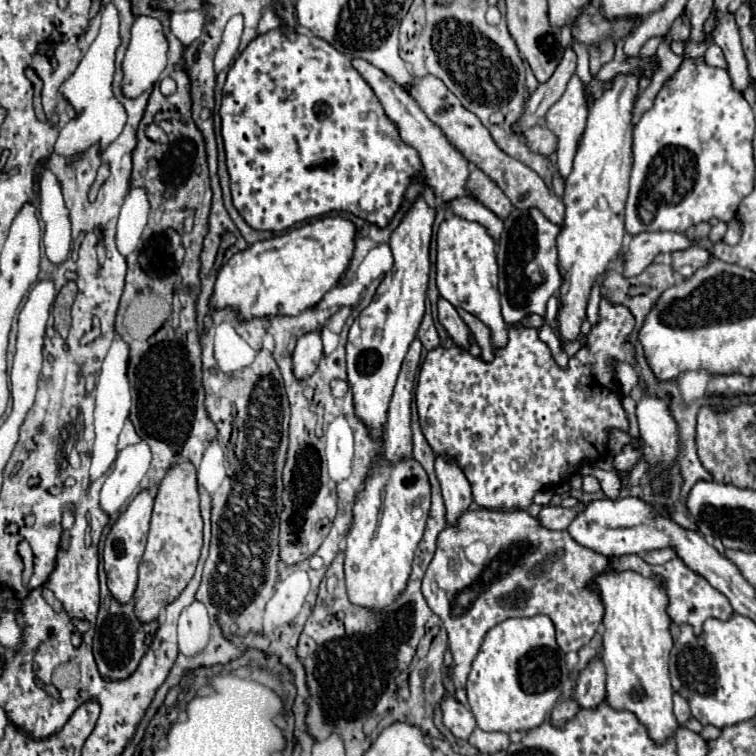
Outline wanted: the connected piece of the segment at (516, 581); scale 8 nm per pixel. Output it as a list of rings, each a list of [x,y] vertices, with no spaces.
[[[469,510],[459,518],[459,524],[455,528],[445,528],[439,534],[435,558],[423,578],[423,596],[429,608],[443,620],[449,634],[455,700],[459,704],[467,704],[465,682],[471,670],[471,662],[483,644],[485,632],[501,620],[547,614],[555,624],[557,644],[563,652],[577,652],[583,644],[587,644],[597,632],[603,618],[603,604],[597,592],[591,588],[591,580],[595,578],[595,574],[603,572],[607,564],[609,558],[577,544],[567,530],[549,530],[525,510]]]

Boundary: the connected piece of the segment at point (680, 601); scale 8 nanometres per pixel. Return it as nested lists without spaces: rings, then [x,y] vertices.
[[[631,554],[631,556],[621,556],[621,558],[617,558],[617,560],[613,560],[613,566],[617,568],[617,570],[637,570],[637,572],[641,572],[643,576],[653,576],[653,574],[661,574],[663,578],[665,578],[665,588],[667,588],[667,596],[669,596],[669,608],[667,608],[667,612],[669,612],[669,616],[671,616],[671,620],[679,626],[679,624],[691,624],[693,626],[693,630],[695,630],[695,634],[699,634],[701,632],[701,626],[703,626],[703,622],[707,620],[707,618],[719,618],[719,620],[727,620],[727,616],[731,616],[731,612],[733,612],[733,608],[731,608],[731,604],[727,604],[727,598],[721,594],[721,592],[717,592],[715,588],[711,588],[711,584],[707,584],[707,580],[703,578],[703,576],[699,576],[697,572],[693,572],[693,570],[689,570],[685,564],[683,564],[683,560],[679,560],[679,558],[675,558],[675,560],[669,560],[667,564],[663,564],[663,566],[651,566],[651,564],[647,564],[643,558],[639,558],[637,554]]]

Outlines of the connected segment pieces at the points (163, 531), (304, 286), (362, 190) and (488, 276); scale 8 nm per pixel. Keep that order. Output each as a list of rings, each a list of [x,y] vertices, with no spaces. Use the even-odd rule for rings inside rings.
[[[185,460],[169,468],[155,496],[151,530],[143,560],[139,564],[139,584],[133,596],[135,614],[139,616],[139,620],[143,622],[155,620],[161,608],[165,608],[171,600],[175,600],[175,596],[187,586],[187,582],[195,574],[195,566],[199,560],[203,544],[201,530],[203,530],[203,520],[199,512],[197,472],[195,466],[189,460]]]
[[[325,216],[317,218],[313,222],[307,222],[303,226],[291,228],[283,234],[277,234],[273,238],[255,242],[247,250],[235,254],[221,270],[215,282],[215,292],[211,298],[213,308],[225,308],[231,306],[239,310],[243,318],[255,318],[255,316],[297,316],[299,312],[315,306],[345,274],[345,270],[351,264],[351,256],[355,252],[355,236],[357,228],[349,218],[343,216]]]
[[[279,28],[279,30],[271,30],[267,34],[259,34],[253,42],[249,42],[249,46],[241,52],[241,56],[235,60],[235,64],[231,66],[231,70],[227,74],[219,112],[221,112],[221,122],[223,122],[223,140],[225,140],[225,152],[227,152],[227,168],[229,168],[229,176],[231,176],[233,204],[235,204],[237,212],[243,216],[243,220],[255,230],[283,232],[283,230],[299,224],[301,220],[311,220],[311,218],[323,216],[333,210],[351,212],[351,214],[383,228],[389,224],[389,220],[397,212],[411,176],[421,172],[421,160],[419,160],[415,148],[411,148],[409,144],[403,142],[403,138],[399,136],[397,124],[387,118],[377,96],[371,92],[371,86],[359,76],[359,72],[355,72],[351,58],[337,52],[325,40],[319,40],[317,36],[303,32],[303,30],[297,32],[297,30],[289,30],[289,28]]]
[[[451,216],[441,224],[437,232],[437,288],[439,294],[455,308],[471,312],[491,328],[493,348],[507,342],[507,326],[501,318],[501,302],[497,290],[495,242],[479,222]]]

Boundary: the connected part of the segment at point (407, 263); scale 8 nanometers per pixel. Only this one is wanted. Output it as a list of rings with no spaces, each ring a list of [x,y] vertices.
[[[417,196],[403,220],[391,234],[393,266],[379,284],[371,304],[355,318],[347,340],[347,374],[355,398],[355,414],[371,428],[373,438],[383,436],[391,392],[411,340],[425,312],[425,290],[429,282],[429,244],[435,208]]]

